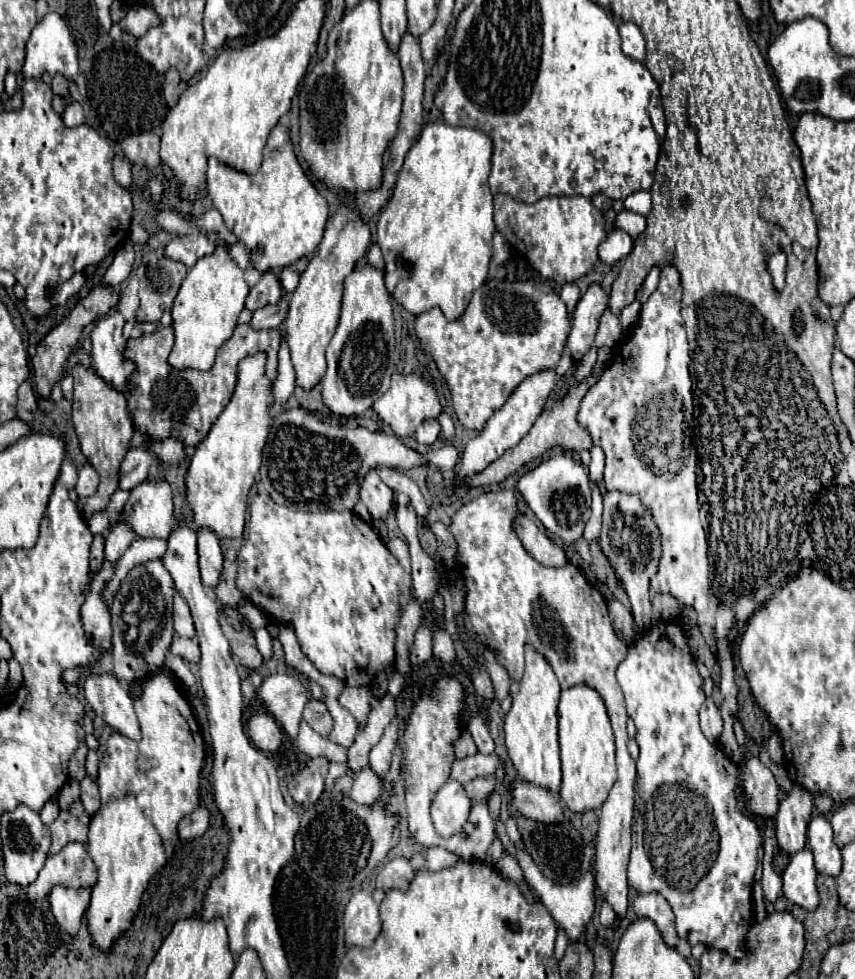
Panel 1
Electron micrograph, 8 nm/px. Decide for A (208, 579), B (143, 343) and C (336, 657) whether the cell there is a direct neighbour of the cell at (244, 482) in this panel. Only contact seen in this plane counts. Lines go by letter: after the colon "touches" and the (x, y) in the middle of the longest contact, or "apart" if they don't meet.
A: touches (212, 531)
B: touches (234, 388)
C: touches (246, 521)

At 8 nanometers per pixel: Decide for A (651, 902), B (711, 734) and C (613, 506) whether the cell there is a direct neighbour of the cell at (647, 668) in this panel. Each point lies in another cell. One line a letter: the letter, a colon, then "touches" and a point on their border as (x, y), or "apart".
A: touches (668, 905)
B: touches (700, 728)
C: touches (650, 628)

